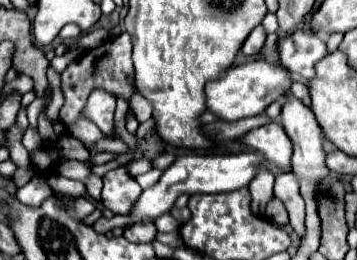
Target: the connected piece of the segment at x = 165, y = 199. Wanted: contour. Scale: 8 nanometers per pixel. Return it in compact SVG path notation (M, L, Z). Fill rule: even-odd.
M239 152L239 154L181 154L175 158L175 162L163 172L159 182L147 190L141 192L141 196L135 200L129 214L115 214L113 218L107 219L104 216L99 218L93 225L98 234L106 234L115 227L129 226L129 224L147 224L155 222L157 216L163 212L169 212L175 204L179 194L197 194L197 192L231 192L235 188L249 186L251 178L255 176L257 164L267 166L273 174L281 174L279 168L271 166L263 156L253 152Z

